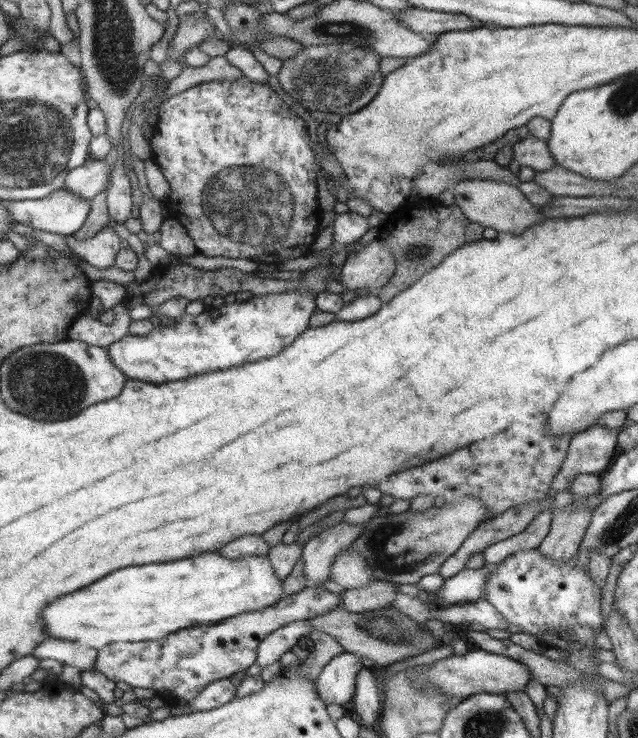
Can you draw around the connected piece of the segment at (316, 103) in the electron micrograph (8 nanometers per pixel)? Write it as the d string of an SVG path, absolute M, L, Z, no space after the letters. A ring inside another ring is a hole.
M352 42L334 43L320 46L305 46L300 53L283 61L281 71L276 75L279 78L279 84L285 92L306 110L324 111L336 113L342 116L348 116L364 109L374 96L380 92L383 82L381 69L381 56L374 52L372 48L366 46L356 46Z

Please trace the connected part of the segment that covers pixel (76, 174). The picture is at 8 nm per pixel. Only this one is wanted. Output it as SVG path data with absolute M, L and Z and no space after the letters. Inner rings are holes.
M89 159L83 166L70 170L65 179L65 188L60 190L70 190L84 199L92 200L97 194L102 193L109 184L109 175L111 175L111 166L104 159Z

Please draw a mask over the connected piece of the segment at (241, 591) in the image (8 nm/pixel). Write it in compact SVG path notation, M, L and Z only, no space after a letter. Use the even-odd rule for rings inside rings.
M208 551L168 564L128 566L104 576L100 582L78 590L76 594L68 594L52 602L52 606L43 611L45 632L48 637L86 644L98 651L114 642L160 640L181 629L216 625L228 618L268 609L282 599L282 582L283 579L272 569L268 555L250 555L236 560L222 556L220 551Z

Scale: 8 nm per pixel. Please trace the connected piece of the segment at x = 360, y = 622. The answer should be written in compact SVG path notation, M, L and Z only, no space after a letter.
M340 604L330 613L314 619L309 619L313 630L322 631L332 636L344 648L345 652L354 654L360 658L367 657L374 666L387 667L416 657L430 650L438 649L446 643L434 637L424 628L424 624L418 623L408 614L403 614L396 608L369 610L364 613L350 613Z

